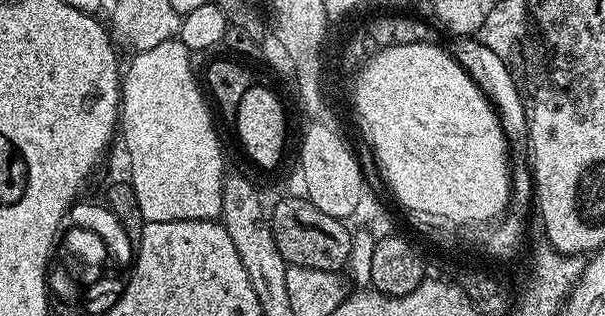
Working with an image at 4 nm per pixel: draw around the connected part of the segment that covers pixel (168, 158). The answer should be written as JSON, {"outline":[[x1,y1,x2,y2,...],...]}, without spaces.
{"outline":[[176,37,160,42,153,49,138,51,133,57,129,68,124,68,121,80,119,135,125,138,122,140,127,153,131,153,127,179,135,189,135,197,139,197,139,209,146,223,220,220,227,168,213,119,209,116,210,104,202,88,197,88,197,79,193,76,191,52]]}

